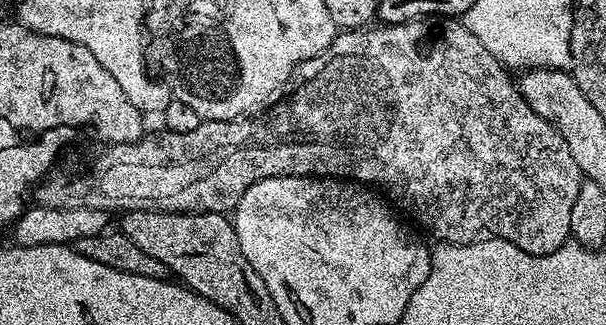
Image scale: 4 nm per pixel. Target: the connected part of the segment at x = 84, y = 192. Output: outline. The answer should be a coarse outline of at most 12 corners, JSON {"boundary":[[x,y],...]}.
{"boundary":[[462,21],[347,29],[266,111],[103,149],[49,209],[278,175],[436,240],[571,239],[565,137]]}

